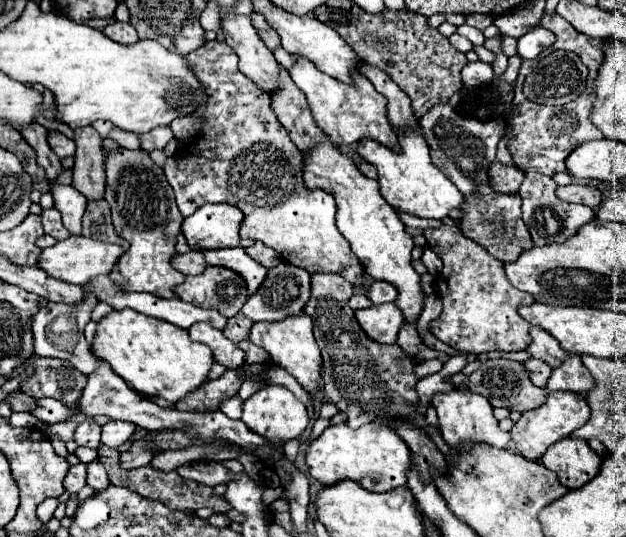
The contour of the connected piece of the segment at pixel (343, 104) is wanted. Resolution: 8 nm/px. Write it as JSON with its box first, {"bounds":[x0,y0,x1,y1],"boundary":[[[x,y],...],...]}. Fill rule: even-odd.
{"bounds":[288,57,398,149],"boundary":[[[296,57],[296,65],[288,73],[296,87],[304,91],[314,121],[324,133],[330,135],[334,145],[354,145],[362,139],[372,139],[388,149],[398,147],[398,135],[394,135],[394,129],[386,115],[386,99],[372,87],[372,83],[362,73],[354,73],[354,85],[346,85],[322,73],[312,61],[300,57]]]}

